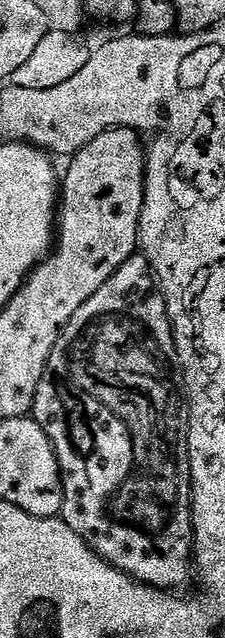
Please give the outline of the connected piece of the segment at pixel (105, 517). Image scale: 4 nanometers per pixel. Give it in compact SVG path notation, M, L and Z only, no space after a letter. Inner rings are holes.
M134 255L75 311L75 315L65 325L55 343L55 351L51 351L51 359L43 371L43 379L35 391L35 403L31 410L33 420L43 427L45 434L51 439L57 462L61 468L63 483L63 503L59 514L62 521L88 543L106 563L114 565L129 577L135 577L144 585L152 585L155 589L181 591L189 580L195 577L195 561L193 556L193 480L191 479L191 463L189 462L189 406L183 388L181 371L181 355L177 352L177 344L173 338L173 324L169 321L169 312L165 306L165 297L153 276L153 269L144 255Z

